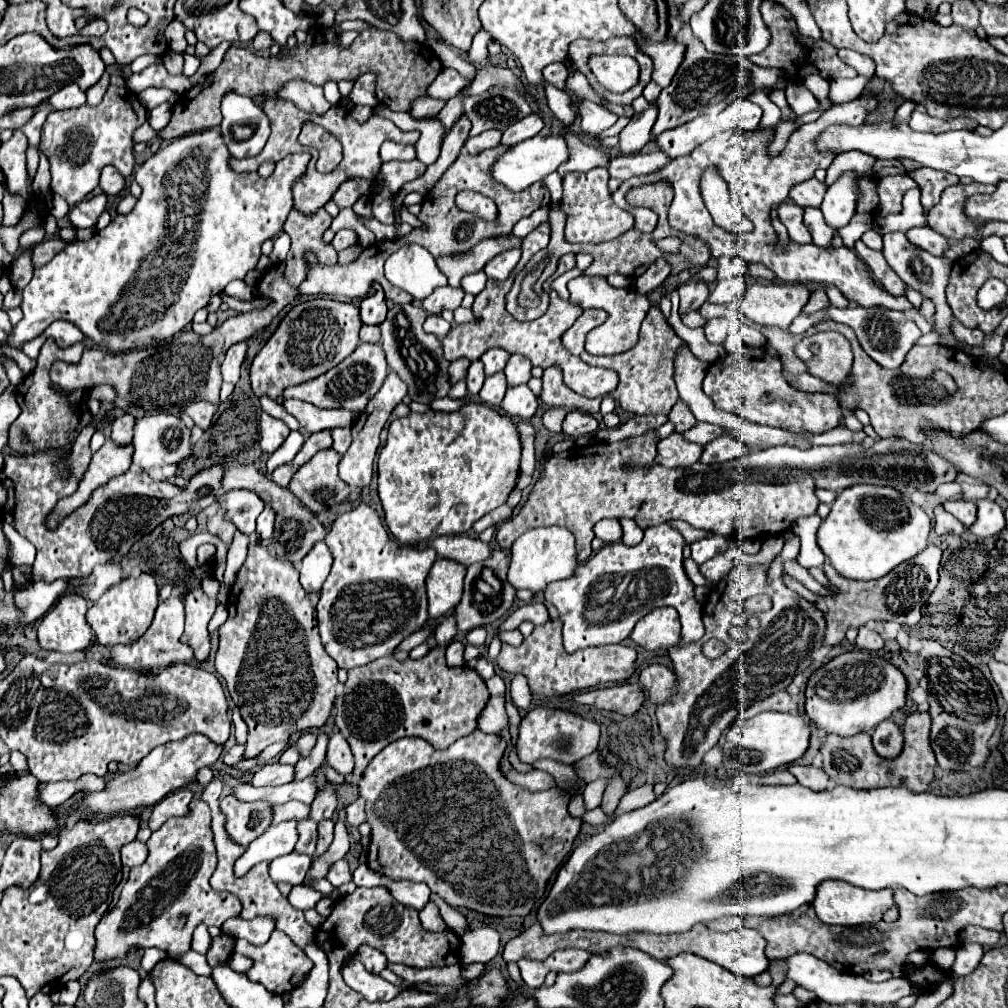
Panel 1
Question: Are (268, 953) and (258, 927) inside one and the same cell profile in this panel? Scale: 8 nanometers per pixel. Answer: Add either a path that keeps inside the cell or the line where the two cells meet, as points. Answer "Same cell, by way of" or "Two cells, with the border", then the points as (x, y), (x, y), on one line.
Two cells, with the border (236, 939), (245, 939), (248, 940), (251, 944), (254, 944), (255, 946), (262, 946), (270, 940), (271, 934), (274, 931), (276, 931)

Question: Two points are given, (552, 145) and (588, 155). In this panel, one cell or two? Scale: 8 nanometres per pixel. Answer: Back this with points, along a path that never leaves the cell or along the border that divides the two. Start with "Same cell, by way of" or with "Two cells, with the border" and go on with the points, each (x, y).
Two cells, with the border (557, 171), (563, 164), (566, 164), (570, 158), (570, 150), (567, 139), (565, 138), (565, 132)

